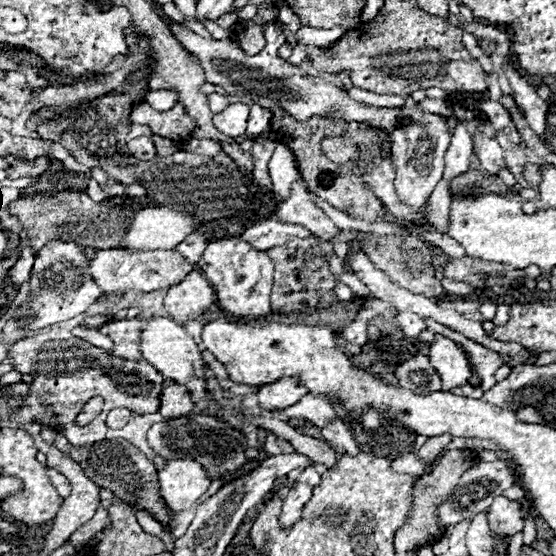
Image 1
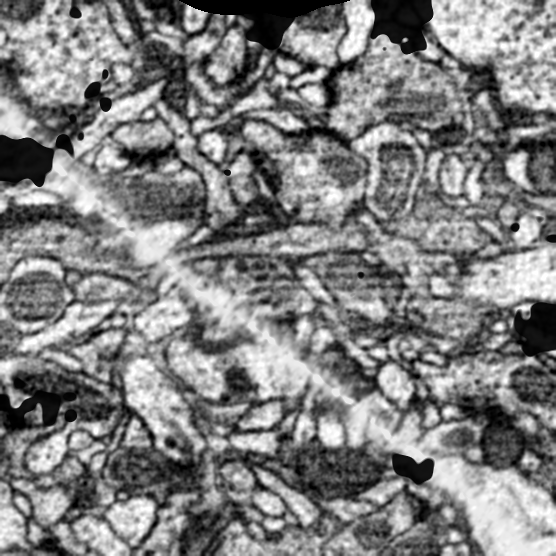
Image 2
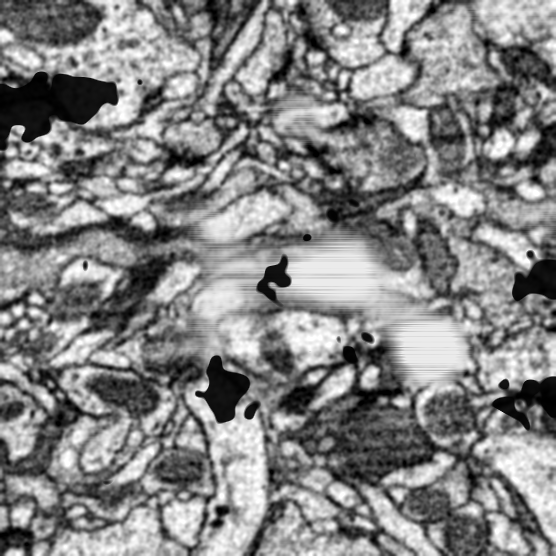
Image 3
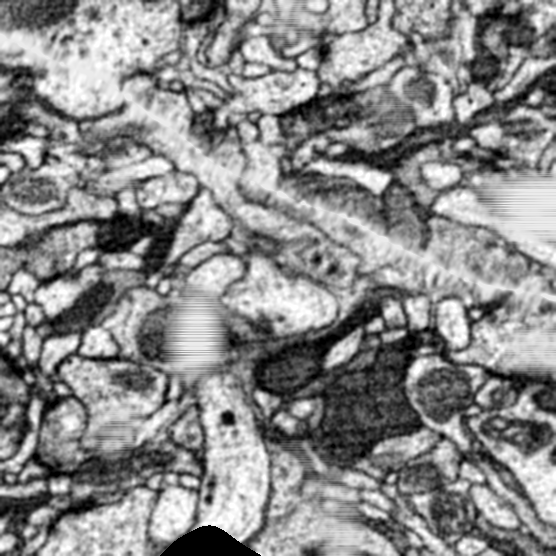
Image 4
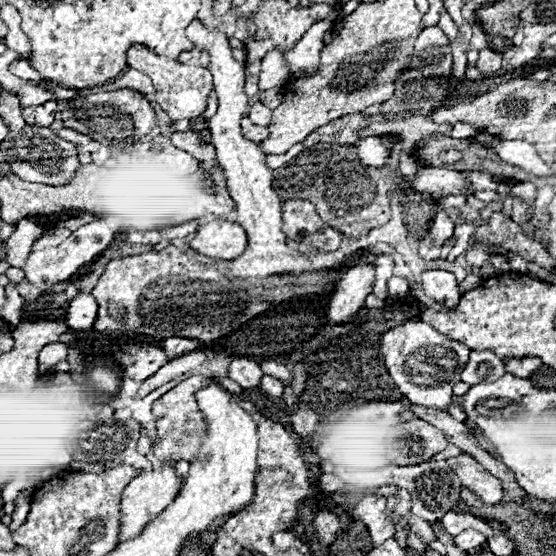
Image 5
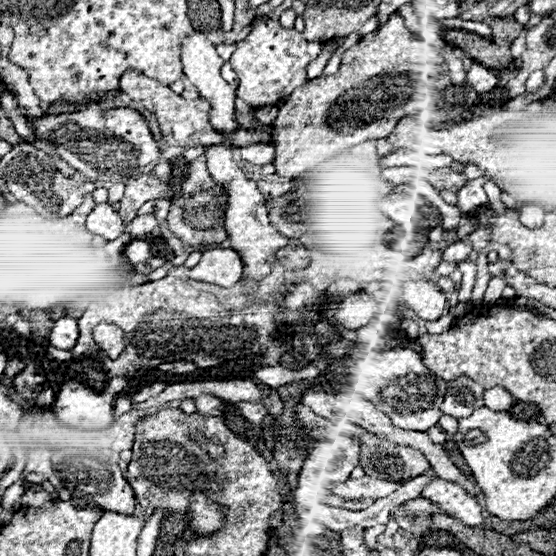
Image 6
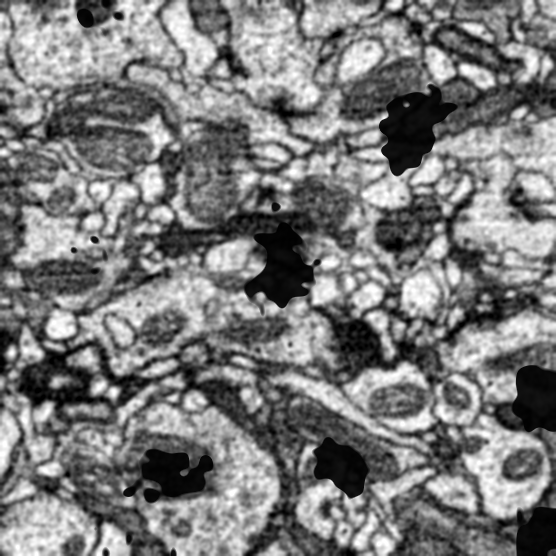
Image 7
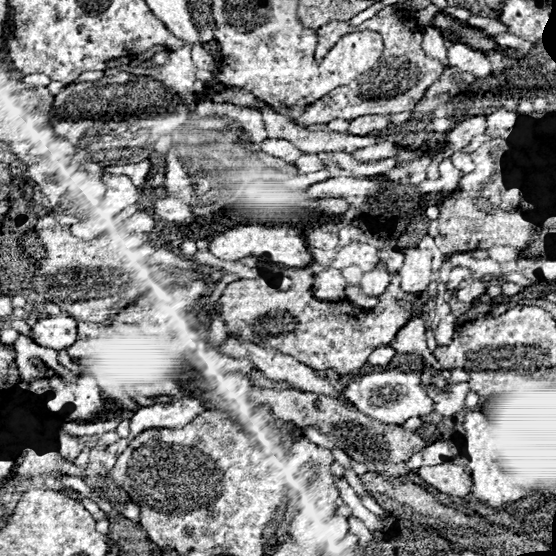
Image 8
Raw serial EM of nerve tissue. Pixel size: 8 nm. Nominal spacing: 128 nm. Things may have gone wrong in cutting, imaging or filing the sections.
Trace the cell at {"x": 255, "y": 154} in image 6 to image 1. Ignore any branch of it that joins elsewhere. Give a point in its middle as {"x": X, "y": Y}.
{"x": 232, "y": 121}

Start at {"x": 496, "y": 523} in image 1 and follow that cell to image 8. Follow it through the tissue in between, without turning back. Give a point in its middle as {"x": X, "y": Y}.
{"x": 449, "y": 478}

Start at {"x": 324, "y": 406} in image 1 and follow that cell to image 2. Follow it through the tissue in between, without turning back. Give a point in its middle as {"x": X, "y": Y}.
{"x": 256, "y": 443}

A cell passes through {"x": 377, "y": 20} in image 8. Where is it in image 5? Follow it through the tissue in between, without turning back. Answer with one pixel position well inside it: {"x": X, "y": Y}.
{"x": 357, "y": 71}

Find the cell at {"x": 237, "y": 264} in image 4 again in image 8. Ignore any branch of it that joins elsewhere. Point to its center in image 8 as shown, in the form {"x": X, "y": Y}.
{"x": 282, "y": 245}

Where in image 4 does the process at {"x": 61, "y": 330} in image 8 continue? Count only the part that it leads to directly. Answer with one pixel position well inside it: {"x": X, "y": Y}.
{"x": 97, "y": 344}

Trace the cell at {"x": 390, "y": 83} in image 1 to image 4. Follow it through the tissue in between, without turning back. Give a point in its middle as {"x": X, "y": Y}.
{"x": 427, "y": 10}

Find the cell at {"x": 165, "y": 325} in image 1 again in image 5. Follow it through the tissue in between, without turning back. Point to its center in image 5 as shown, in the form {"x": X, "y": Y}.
{"x": 222, "y": 481}

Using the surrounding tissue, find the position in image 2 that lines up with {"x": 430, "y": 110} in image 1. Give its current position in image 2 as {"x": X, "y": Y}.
{"x": 403, "y": 146}

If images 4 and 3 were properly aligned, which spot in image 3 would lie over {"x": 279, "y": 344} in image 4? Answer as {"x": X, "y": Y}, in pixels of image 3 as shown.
{"x": 287, "y": 364}

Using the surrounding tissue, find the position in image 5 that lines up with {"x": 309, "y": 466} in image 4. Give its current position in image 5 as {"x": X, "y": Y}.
{"x": 298, "y": 439}

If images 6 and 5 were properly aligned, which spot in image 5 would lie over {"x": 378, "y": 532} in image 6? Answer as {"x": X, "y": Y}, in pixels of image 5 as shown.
{"x": 398, "y": 504}

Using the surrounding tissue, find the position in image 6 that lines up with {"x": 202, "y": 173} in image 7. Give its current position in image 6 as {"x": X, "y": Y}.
{"x": 201, "y": 178}

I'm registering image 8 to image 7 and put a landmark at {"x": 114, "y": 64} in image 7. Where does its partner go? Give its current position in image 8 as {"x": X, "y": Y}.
{"x": 110, "y": 58}

